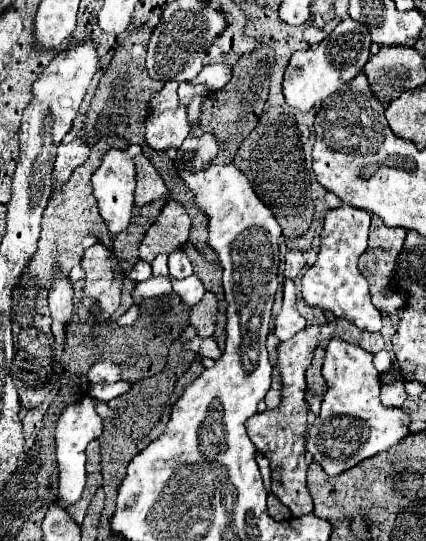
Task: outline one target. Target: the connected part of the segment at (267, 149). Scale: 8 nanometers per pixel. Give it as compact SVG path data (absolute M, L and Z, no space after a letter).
M287 105L265 107L259 125L241 143L233 163L251 179L251 185L259 189L259 197L265 199L265 203L277 217L277 223L281 225L285 237L299 237L309 229L313 219L311 177L293 111Z

